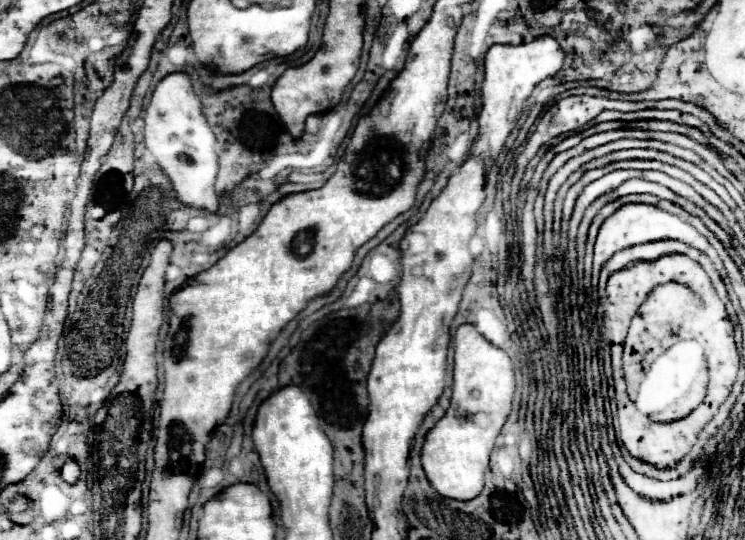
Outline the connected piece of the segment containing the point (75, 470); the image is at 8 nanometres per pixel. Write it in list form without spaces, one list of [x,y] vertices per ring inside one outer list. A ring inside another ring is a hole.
[[[68,460],[62,468],[60,468],[60,476],[64,482],[68,484],[76,484],[80,478],[80,466],[74,460]]]

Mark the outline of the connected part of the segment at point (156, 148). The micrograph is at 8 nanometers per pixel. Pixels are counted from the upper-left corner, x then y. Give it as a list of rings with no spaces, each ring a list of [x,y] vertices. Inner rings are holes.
[[[172,72],[164,76],[146,108],[144,142],[160,168],[170,176],[178,200],[210,212],[218,210],[218,196],[214,190],[218,174],[216,136],[202,112],[202,102],[196,96],[190,76],[186,72]]]

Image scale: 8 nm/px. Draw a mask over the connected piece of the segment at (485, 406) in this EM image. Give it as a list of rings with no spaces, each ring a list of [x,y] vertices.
[[[462,324],[456,330],[454,336],[454,386],[452,386],[452,398],[450,408],[446,414],[434,424],[432,430],[428,430],[424,446],[422,446],[422,466],[432,482],[432,486],[446,498],[456,500],[472,500],[476,498],[484,488],[484,470],[488,466],[490,452],[494,448],[494,440],[500,434],[510,408],[512,408],[512,396],[514,396],[514,366],[510,356],[490,344],[472,324]]]

